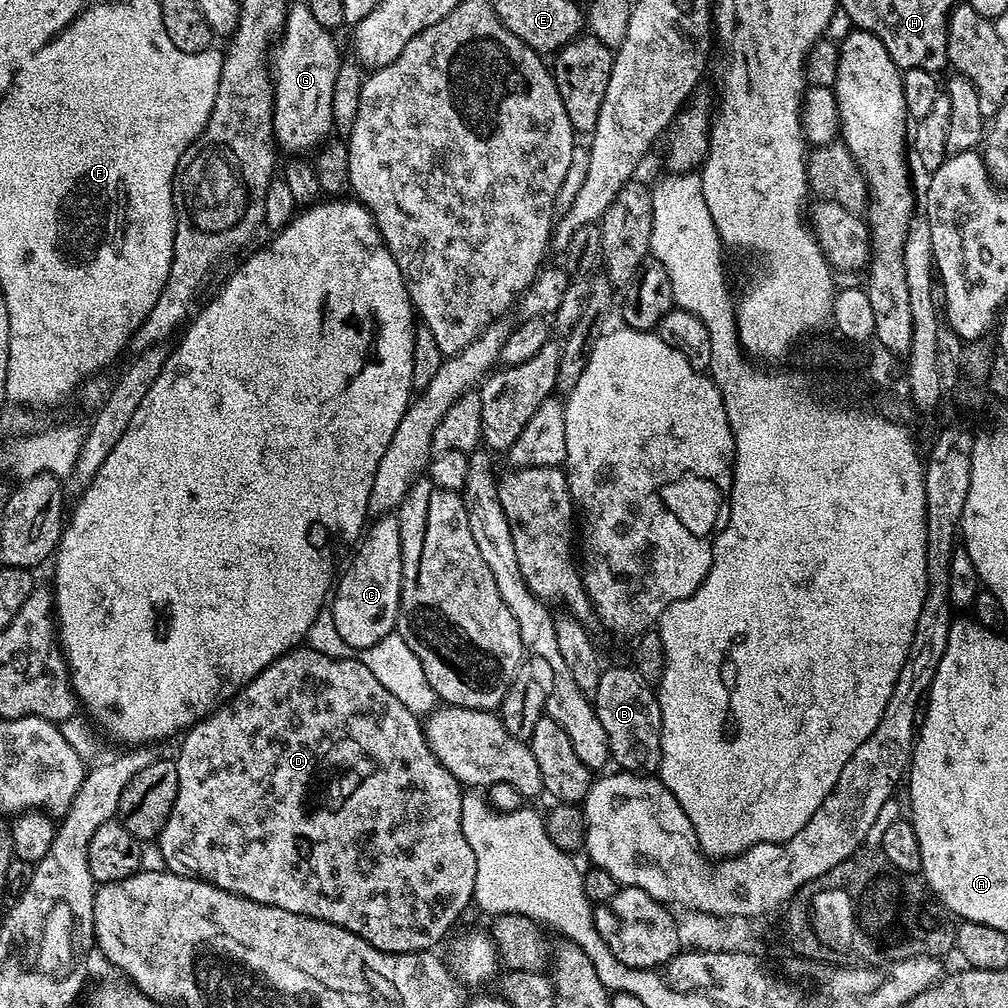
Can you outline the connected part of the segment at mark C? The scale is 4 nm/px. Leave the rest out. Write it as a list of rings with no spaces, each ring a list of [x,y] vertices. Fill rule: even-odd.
[[[387,514],[380,516],[374,524],[373,528],[371,525],[367,529],[366,535],[351,553],[353,556],[348,569],[339,573],[330,600],[334,626],[352,650],[369,648],[389,636],[395,629],[399,614],[402,586],[402,538],[399,522],[395,515]]]

